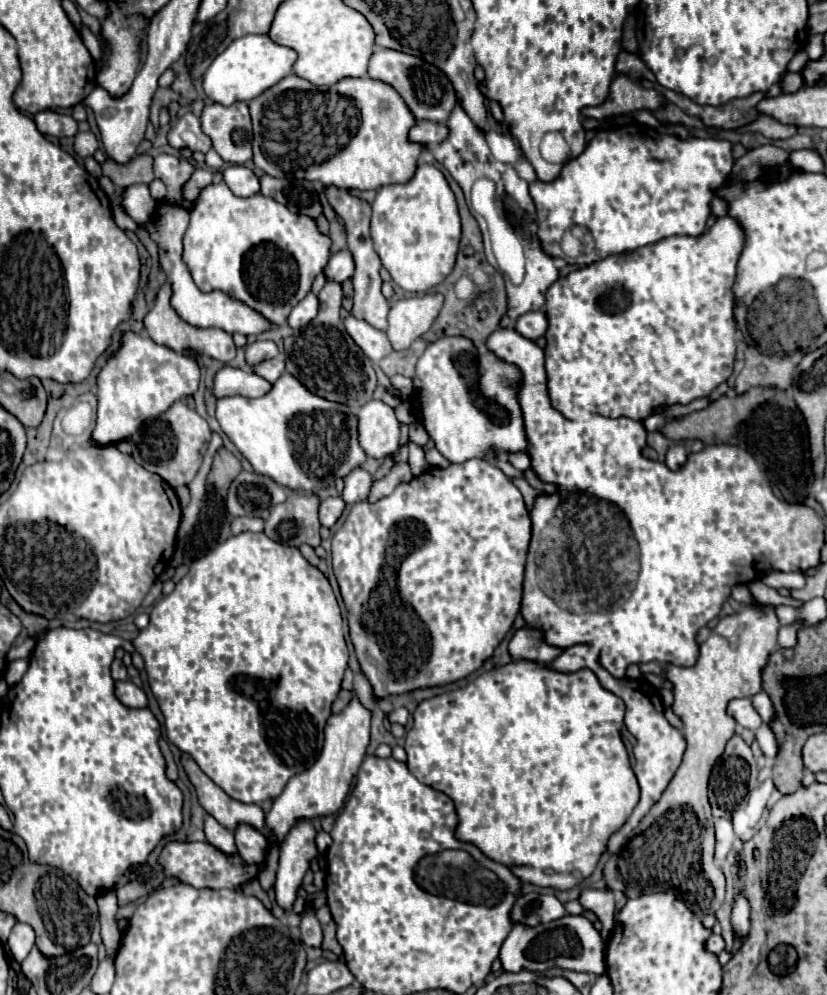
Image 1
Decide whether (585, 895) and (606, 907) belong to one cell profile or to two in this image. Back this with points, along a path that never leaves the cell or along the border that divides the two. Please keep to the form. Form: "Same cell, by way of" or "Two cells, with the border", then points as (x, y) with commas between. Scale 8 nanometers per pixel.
Same cell, by way of (596, 900)

